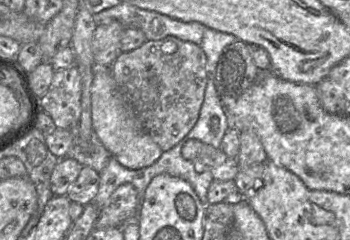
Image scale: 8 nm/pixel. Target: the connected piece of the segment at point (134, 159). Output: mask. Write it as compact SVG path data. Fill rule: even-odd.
M93 65L91 85L91 117L93 130L110 154L129 169L146 168L154 164L163 151L145 132L133 108L119 90L111 73L111 66Z

